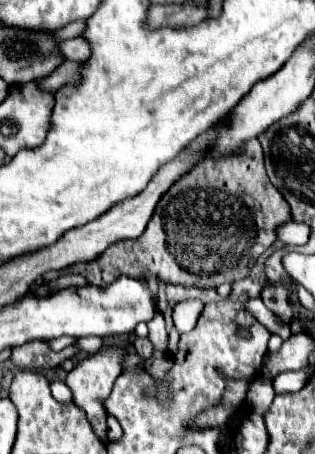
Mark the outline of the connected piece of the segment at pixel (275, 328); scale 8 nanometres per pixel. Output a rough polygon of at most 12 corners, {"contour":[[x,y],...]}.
{"contour":[[249,300],[247,308],[271,334],[286,341],[290,326],[279,322],[263,302]]}

